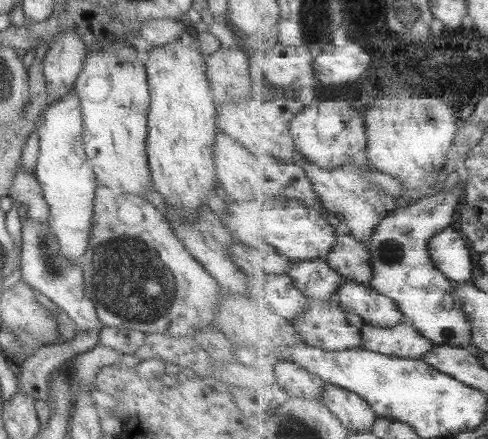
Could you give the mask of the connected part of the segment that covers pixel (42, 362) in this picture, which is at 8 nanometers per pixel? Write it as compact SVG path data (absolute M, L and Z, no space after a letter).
M77 330L70 340L39 346L16 370L19 391L34 400L46 400L51 373L55 373L61 364L68 363L79 353L91 349L97 341L98 331Z

